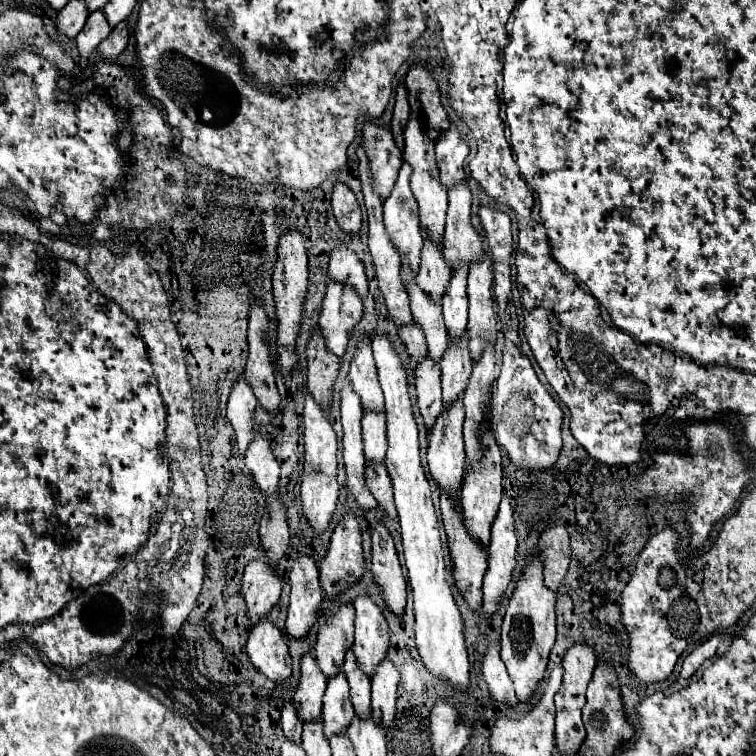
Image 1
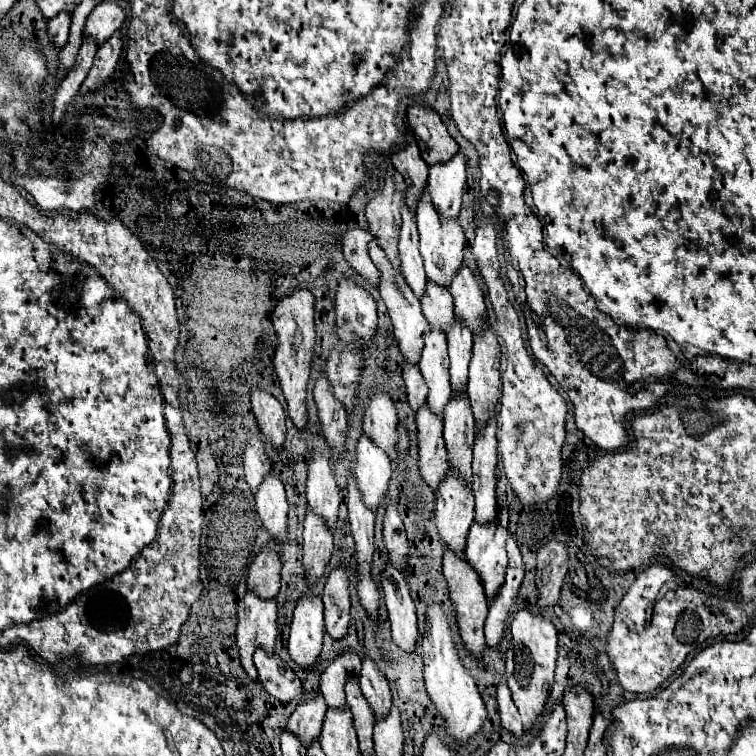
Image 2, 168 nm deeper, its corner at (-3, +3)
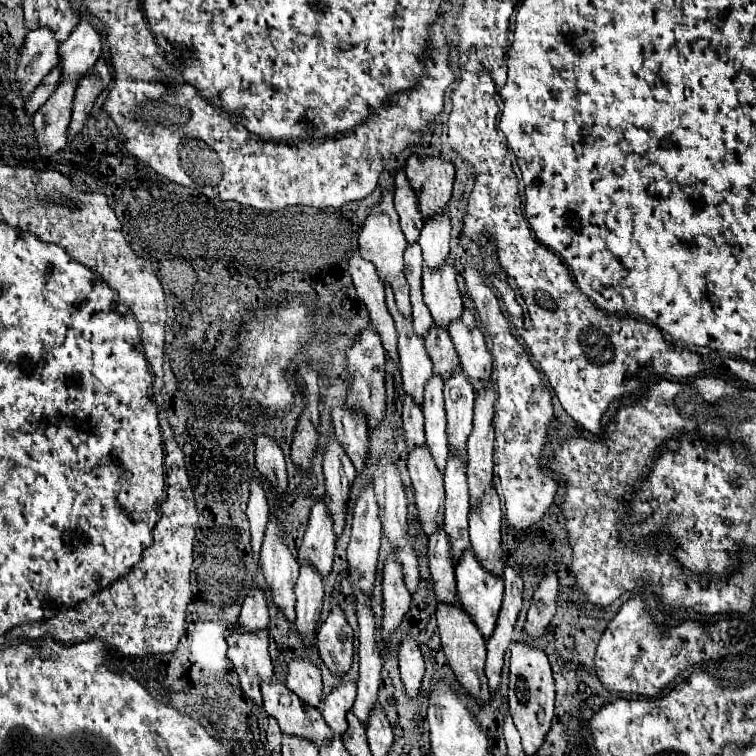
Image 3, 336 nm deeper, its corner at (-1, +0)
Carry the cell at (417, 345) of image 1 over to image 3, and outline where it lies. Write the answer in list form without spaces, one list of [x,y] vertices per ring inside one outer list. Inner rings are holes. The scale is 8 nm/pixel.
[[[404,396],[402,420],[404,420],[404,436],[408,450],[418,444],[424,444],[424,414],[412,396]]]

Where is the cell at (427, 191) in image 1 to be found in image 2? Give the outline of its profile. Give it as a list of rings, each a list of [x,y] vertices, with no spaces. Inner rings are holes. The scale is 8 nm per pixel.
[[[424,193],[418,203],[416,221],[418,221],[418,233],[420,233],[420,255],[424,259],[426,277],[436,285],[448,287],[448,281],[452,281],[452,273],[456,273],[456,269],[460,269],[462,265],[462,249],[466,241],[464,231],[456,219],[444,219],[438,215],[438,211],[432,207],[428,193]]]

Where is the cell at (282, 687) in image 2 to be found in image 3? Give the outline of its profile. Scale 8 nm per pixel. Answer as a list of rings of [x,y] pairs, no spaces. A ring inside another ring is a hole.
[[[262,682],[262,706],[274,716],[284,734],[310,736],[318,746],[326,744],[326,736],[334,732],[322,718],[322,712],[306,702],[302,702],[286,684],[282,682]]]

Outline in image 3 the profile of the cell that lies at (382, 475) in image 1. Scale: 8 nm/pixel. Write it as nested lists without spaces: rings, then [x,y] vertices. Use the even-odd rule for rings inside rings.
[[[386,560],[382,570],[382,588],[384,588],[384,620],[382,620],[382,640],[388,644],[392,630],[398,628],[400,620],[410,608],[410,592],[404,584],[402,564],[396,560]]]

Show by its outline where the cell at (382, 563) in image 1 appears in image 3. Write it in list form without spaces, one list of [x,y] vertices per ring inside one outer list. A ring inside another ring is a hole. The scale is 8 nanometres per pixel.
[[[406,636],[400,642],[398,660],[400,660],[400,674],[402,674],[404,688],[410,696],[416,696],[420,682],[422,682],[422,676],[424,676],[424,658],[422,658],[420,646],[414,638]]]

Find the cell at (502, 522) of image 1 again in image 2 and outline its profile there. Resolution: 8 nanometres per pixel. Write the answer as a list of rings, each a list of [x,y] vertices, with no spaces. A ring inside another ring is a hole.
[[[510,535],[508,537],[508,573],[506,573],[506,581],[500,587],[500,593],[496,595],[496,599],[490,605],[488,611],[488,619],[486,619],[486,643],[488,647],[498,647],[498,643],[504,639],[504,631],[506,631],[506,621],[510,617],[514,599],[518,595],[520,583],[524,579],[524,563],[522,563],[522,555],[518,549],[516,539]]]

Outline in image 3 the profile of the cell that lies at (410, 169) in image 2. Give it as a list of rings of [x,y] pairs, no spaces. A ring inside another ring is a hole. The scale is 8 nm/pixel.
[[[402,168],[396,170],[394,180],[396,180],[396,184],[394,184],[394,204],[396,204],[396,212],[400,216],[400,228],[406,236],[406,240],[412,244],[412,242],[418,240],[422,224],[424,224],[422,212],[418,208],[418,194],[410,186],[410,182],[406,178],[406,172]]]

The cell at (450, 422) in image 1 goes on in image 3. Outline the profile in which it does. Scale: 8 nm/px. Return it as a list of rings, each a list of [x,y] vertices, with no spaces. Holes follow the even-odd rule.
[[[438,526],[438,532],[430,536],[428,562],[430,562],[430,572],[432,572],[438,602],[456,602],[454,558],[452,558],[450,536],[444,532],[444,526]]]

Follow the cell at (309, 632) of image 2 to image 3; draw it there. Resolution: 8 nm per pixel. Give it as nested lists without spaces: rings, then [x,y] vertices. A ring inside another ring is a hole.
[[[296,656],[290,662],[286,684],[290,690],[294,690],[294,694],[302,698],[302,702],[314,704],[316,708],[320,706],[320,696],[322,696],[320,668],[310,658]]]

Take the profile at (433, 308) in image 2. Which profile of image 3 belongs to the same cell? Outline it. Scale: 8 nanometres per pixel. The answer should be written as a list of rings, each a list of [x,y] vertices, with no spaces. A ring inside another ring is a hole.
[[[434,324],[426,332],[424,340],[426,340],[426,350],[430,352],[430,358],[434,362],[434,368],[438,368],[438,372],[442,372],[442,378],[446,380],[446,376],[450,376],[450,372],[454,370],[454,364],[460,364],[448,330]]]

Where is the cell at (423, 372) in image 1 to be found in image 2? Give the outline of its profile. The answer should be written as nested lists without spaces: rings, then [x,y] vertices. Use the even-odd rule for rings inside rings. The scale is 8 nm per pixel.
[[[428,407],[416,413],[418,429],[418,469],[424,483],[436,493],[440,481],[448,473],[448,455],[442,439],[442,419],[436,417]]]

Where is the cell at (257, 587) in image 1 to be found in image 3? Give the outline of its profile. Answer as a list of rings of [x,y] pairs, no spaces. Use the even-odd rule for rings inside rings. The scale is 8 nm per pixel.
[[[240,626],[226,638],[228,658],[234,664],[234,670],[240,678],[240,686],[248,698],[262,702],[260,682],[272,680],[272,660],[268,652],[268,630],[246,632]]]

